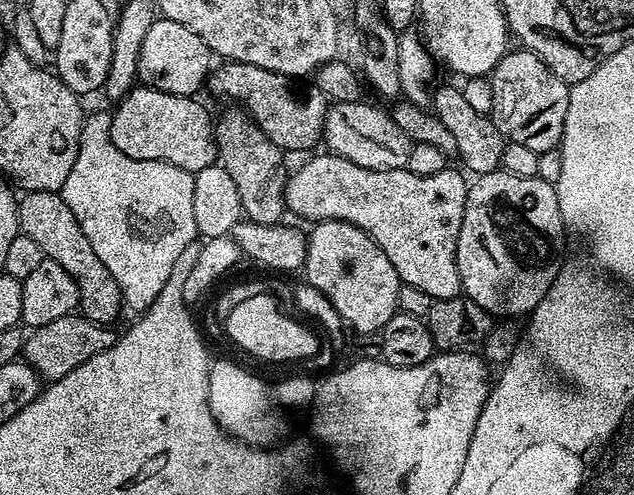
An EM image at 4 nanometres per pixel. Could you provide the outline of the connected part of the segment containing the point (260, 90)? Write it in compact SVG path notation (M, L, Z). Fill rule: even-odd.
M231 61L219 62L211 70L208 76L208 91L211 91L218 99L231 99L231 104L241 105L248 112L251 119L283 152L306 151L323 142L326 130L326 113L328 110L328 97L316 85L308 85L309 82L299 81L278 72L270 72L268 69L257 68L256 65L235 63Z

